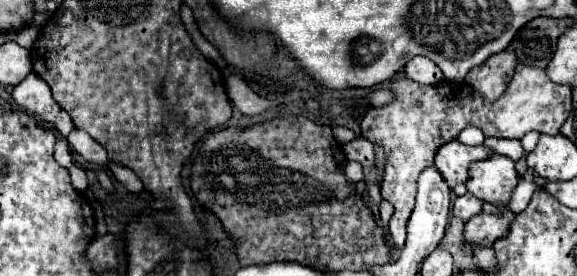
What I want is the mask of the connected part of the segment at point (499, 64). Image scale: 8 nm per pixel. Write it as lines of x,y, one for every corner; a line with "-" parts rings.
505,49
501,53
491,55
483,65
477,65
471,69
465,77
465,83
471,85
481,97
489,103
493,103
497,97
501,97
513,79
517,67
517,57
511,49

